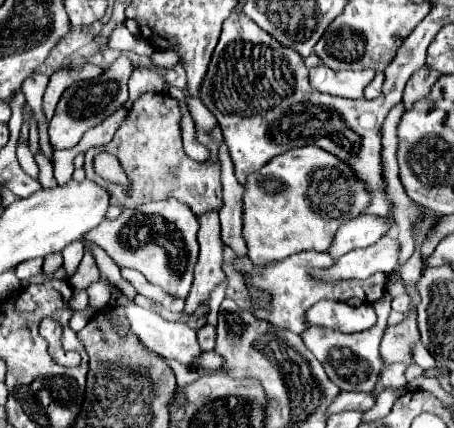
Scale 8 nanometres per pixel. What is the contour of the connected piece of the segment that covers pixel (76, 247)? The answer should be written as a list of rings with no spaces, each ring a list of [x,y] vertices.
[[[80,241],[71,242],[61,250],[61,256],[63,256],[63,268],[65,270],[61,268],[53,278],[65,278],[65,272],[67,272],[67,278],[71,278],[77,272],[79,262],[83,258],[83,244]]]

